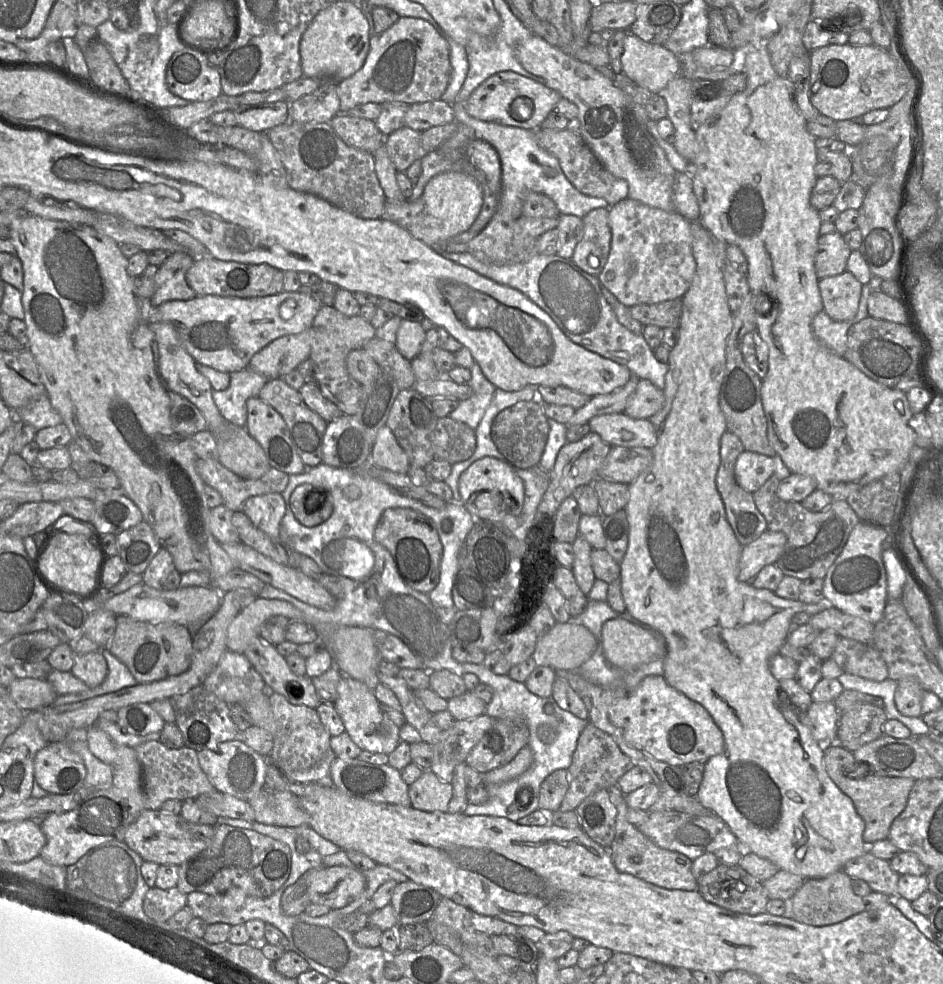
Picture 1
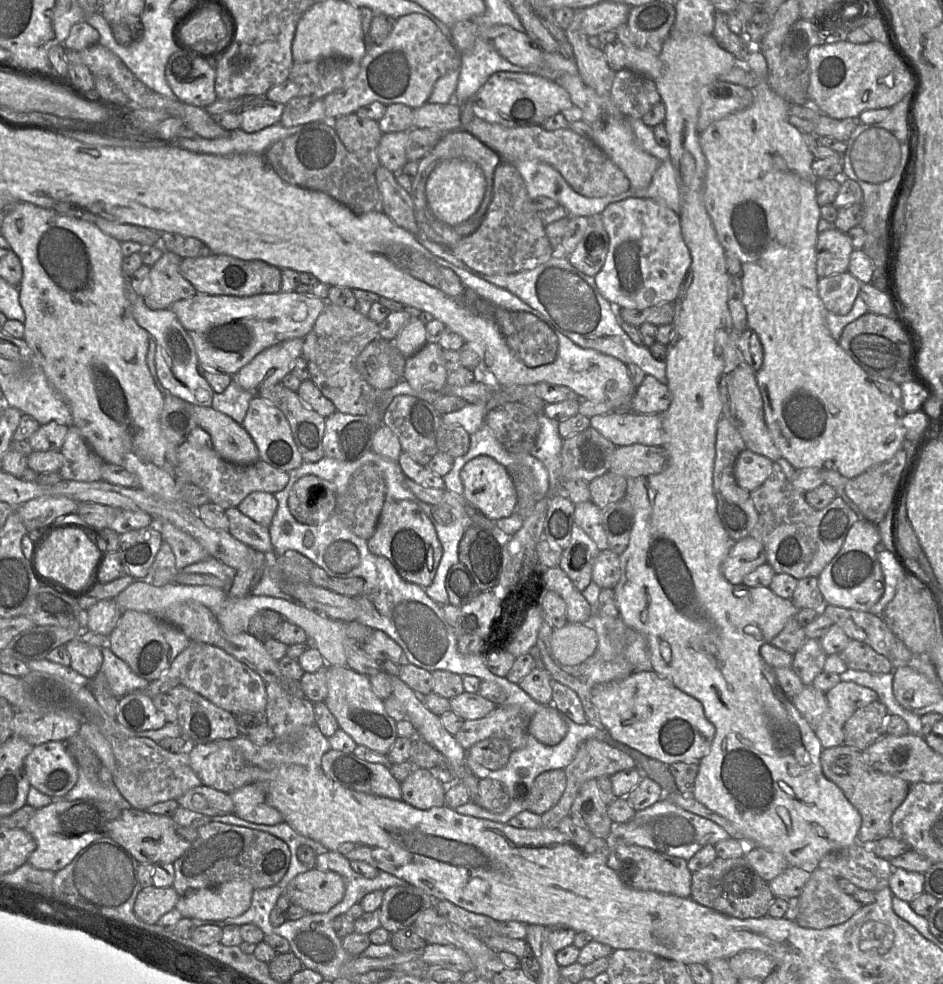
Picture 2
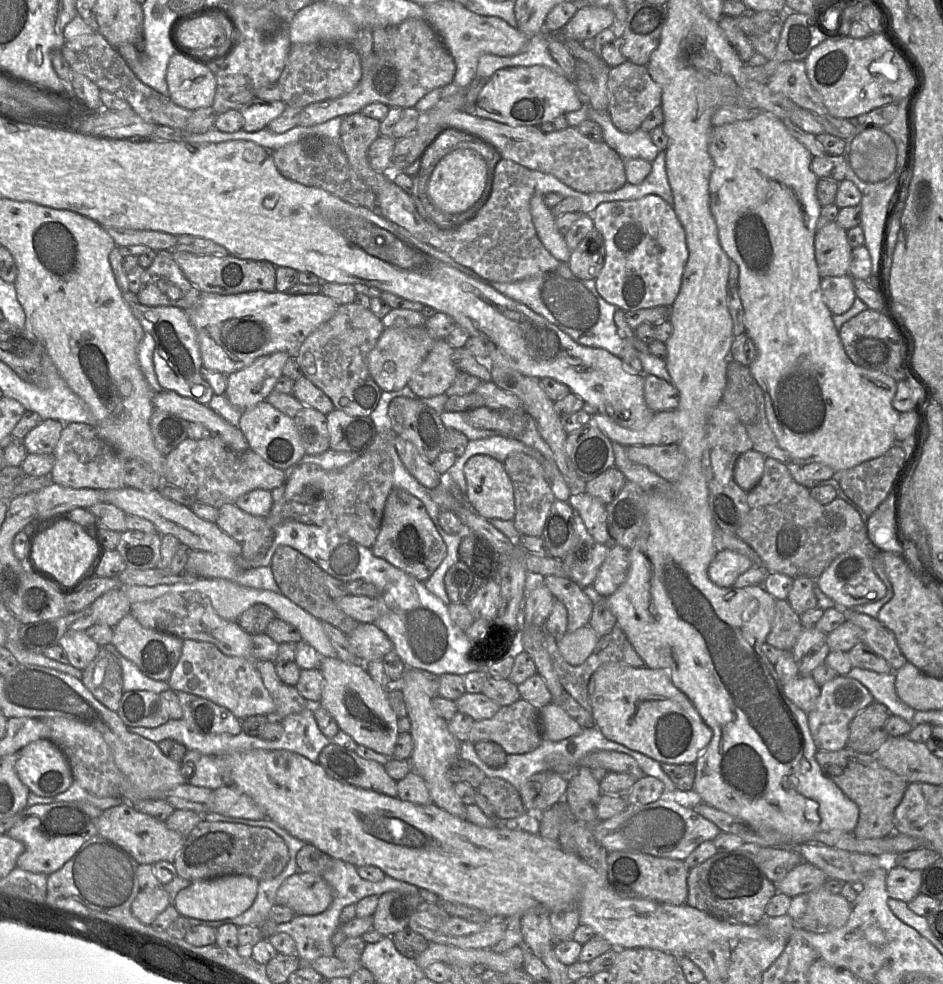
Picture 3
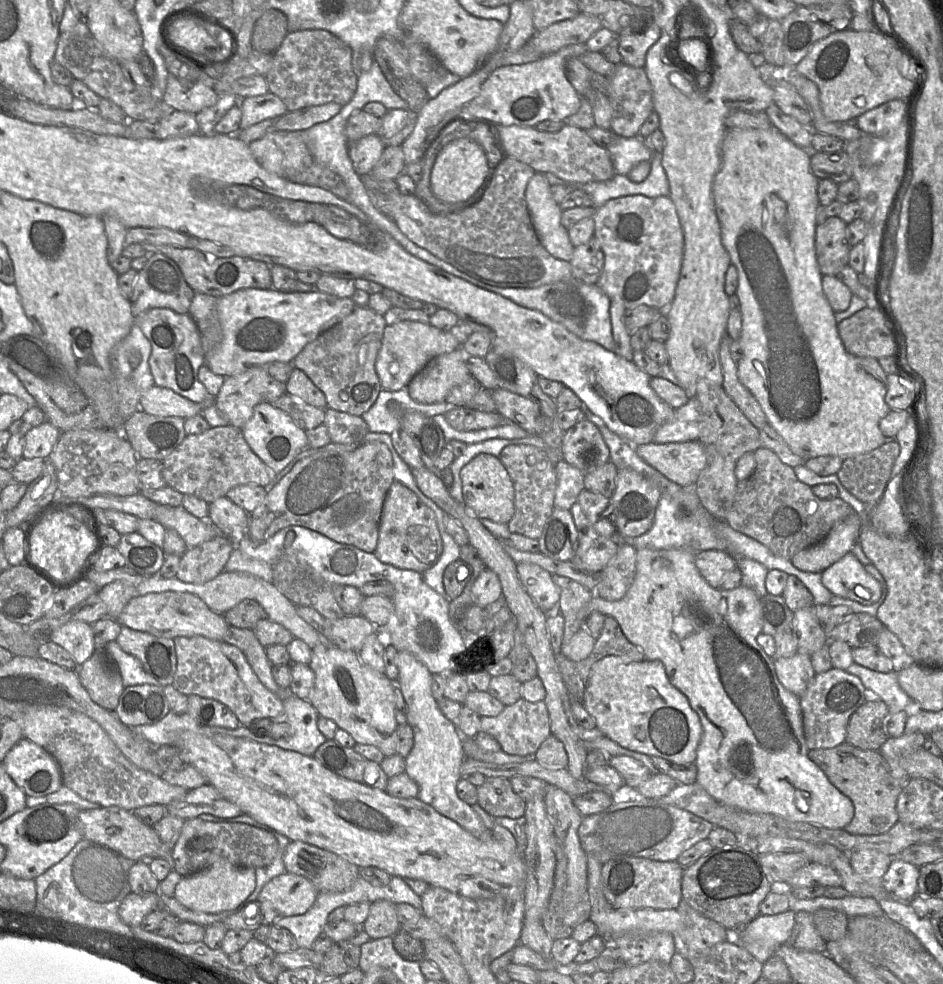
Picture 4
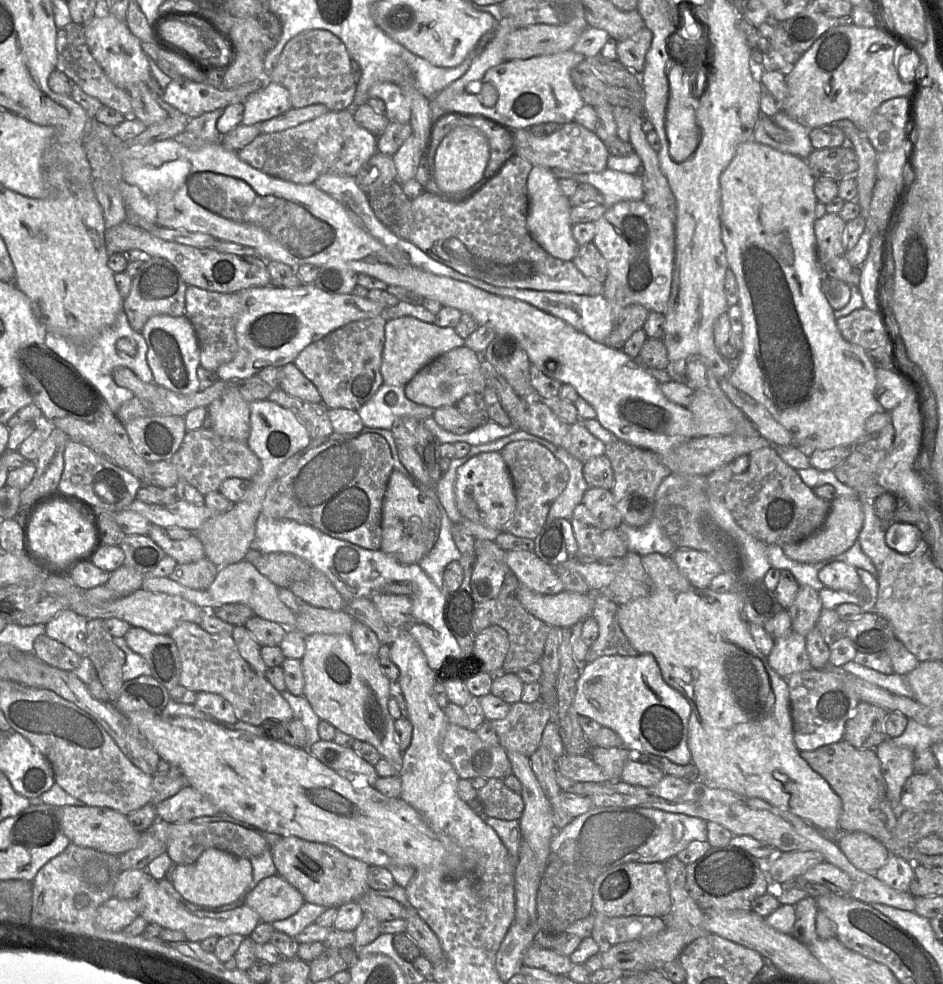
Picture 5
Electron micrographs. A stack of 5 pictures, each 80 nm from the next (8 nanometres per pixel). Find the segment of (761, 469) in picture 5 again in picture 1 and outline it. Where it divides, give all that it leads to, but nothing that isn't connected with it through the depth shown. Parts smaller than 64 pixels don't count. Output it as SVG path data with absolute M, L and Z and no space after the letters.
M773 474L766 483L753 494L754 502L767 522L767 531L783 532L787 537L787 543L775 562L775 565L786 576L792 576L802 581L809 578L823 578L827 571L842 552L849 535L854 527L861 521L856 512L846 500L834 500L825 510L812 512L804 508L801 502L787 502L778 497L777 489L780 480Z

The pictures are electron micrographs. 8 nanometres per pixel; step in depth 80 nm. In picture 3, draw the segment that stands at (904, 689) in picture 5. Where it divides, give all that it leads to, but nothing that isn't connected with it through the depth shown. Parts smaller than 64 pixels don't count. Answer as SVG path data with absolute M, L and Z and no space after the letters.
M852 667L846 676L862 683L873 695L874 701L884 704L891 715L900 716L908 723L912 722L915 710L898 697L895 689L895 671L877 673L868 669Z

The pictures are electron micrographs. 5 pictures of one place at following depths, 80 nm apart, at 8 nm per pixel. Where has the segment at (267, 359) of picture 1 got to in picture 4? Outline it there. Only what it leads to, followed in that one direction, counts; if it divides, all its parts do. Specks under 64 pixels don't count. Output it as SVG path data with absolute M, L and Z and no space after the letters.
M254 366L233 376L225 377L224 383L214 398L214 403L229 425L241 429L251 418L254 407L264 401L264 393L272 378L267 366Z

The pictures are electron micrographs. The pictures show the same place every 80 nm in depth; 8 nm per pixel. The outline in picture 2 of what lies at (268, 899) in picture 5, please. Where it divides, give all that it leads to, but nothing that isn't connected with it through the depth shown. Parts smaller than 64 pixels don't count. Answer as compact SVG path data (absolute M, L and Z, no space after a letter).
M312 868L291 880L285 891L292 905L302 907L308 913L324 913L343 899L345 881L336 872Z

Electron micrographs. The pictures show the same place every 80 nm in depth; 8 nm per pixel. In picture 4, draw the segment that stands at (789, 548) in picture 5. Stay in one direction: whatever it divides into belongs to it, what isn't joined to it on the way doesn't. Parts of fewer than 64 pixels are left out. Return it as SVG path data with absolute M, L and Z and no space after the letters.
M855 511L838 522L819 543L795 554L793 565L805 572L822 573L858 543L863 519Z

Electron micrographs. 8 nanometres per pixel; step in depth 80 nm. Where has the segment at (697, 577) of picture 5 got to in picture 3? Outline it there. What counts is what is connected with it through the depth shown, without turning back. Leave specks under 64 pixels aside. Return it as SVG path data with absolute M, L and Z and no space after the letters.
M719 549L708 567L708 576L719 587L733 587L736 579L754 566L757 565L747 556L728 549Z

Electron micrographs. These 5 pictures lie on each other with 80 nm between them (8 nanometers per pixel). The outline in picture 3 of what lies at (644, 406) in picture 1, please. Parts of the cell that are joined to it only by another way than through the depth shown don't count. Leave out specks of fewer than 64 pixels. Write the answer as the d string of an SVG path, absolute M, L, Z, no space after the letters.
M645 375L644 399L652 412L675 410L679 404L679 392L671 382Z

